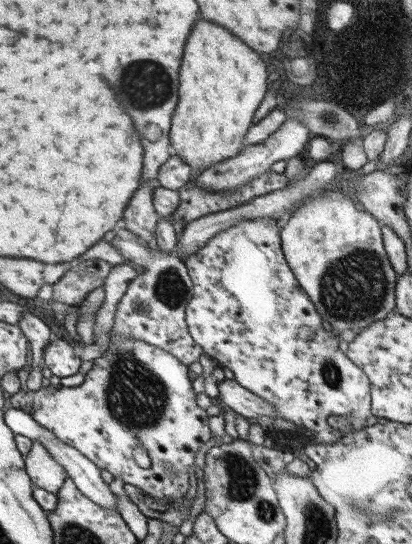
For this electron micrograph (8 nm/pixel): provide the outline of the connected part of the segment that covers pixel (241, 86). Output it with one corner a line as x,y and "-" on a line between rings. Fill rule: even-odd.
199,20
191,32
191,44
187,44
187,60
183,61
183,84
179,85
179,112
175,113
175,150
185,164
194,170
205,170
214,164
234,158
242,151
243,138
253,124
253,116
267,92
267,68
265,62
235,34
231,29
223,28
214,21

